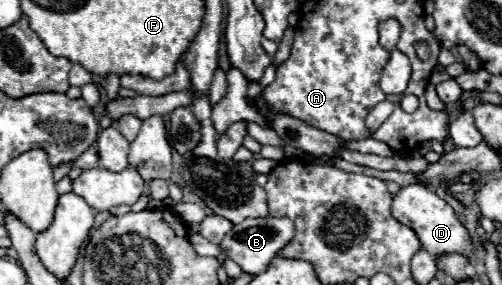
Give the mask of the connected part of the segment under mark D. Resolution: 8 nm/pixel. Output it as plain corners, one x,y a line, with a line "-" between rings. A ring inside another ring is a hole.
412,184
412,186
404,186
392,202
392,216
406,224
408,228
412,228
422,244
422,248
426,248
430,254
434,256
444,256
444,254
462,254
470,260
474,260
474,242
472,236
468,234
466,226
460,222
460,218
456,216
454,208
442,200
438,194
434,194
432,190
428,190
422,184

